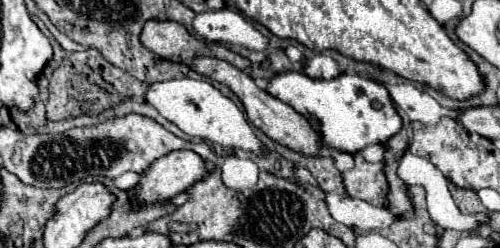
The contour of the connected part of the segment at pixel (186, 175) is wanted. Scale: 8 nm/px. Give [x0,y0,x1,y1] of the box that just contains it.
[135,151,207,203]

